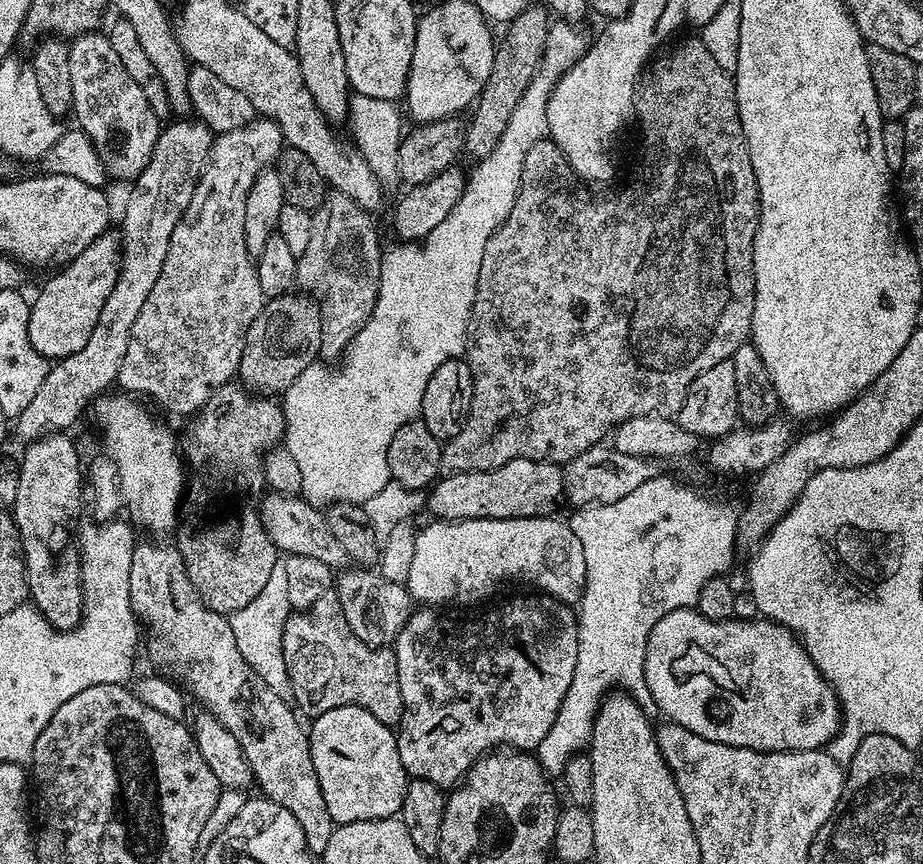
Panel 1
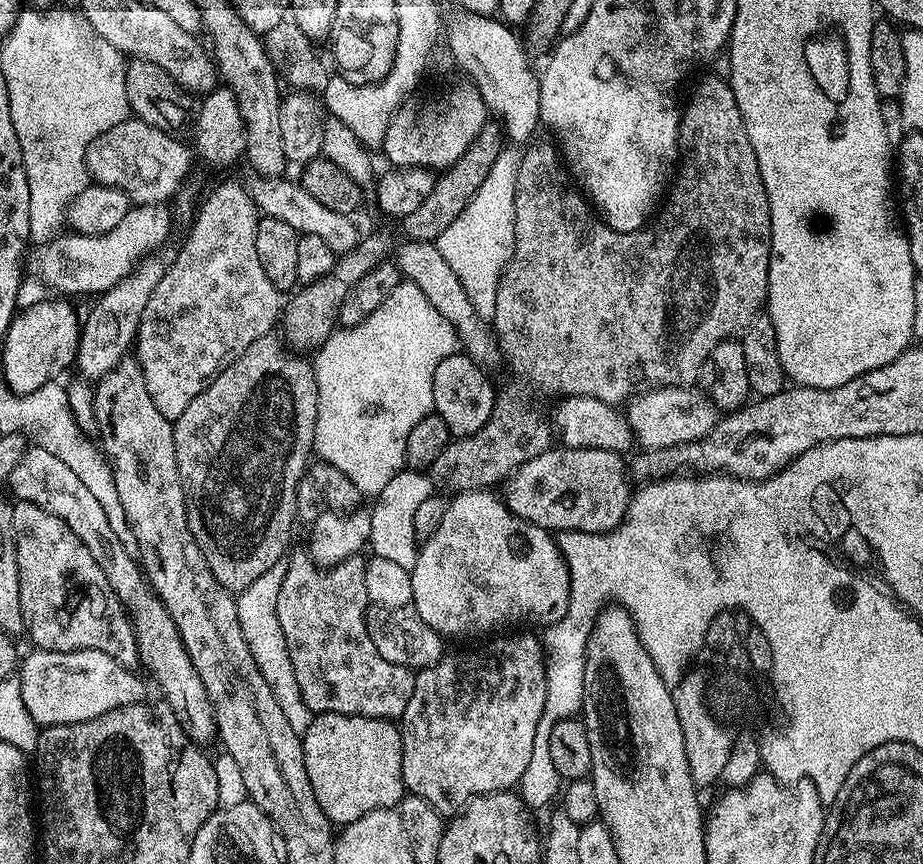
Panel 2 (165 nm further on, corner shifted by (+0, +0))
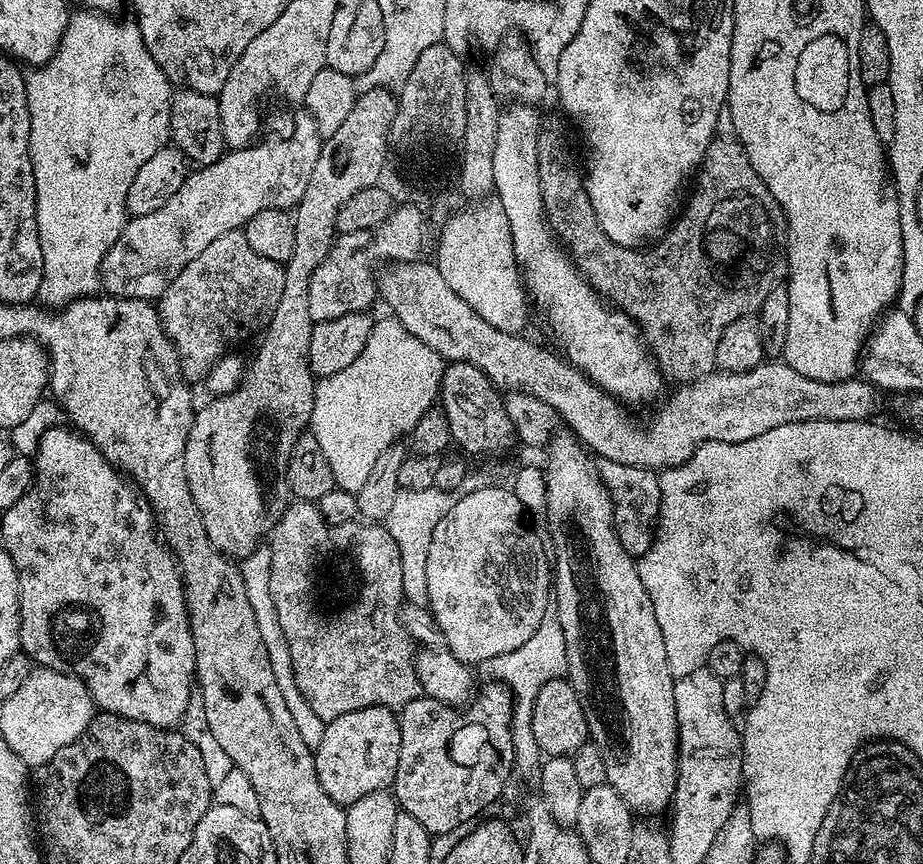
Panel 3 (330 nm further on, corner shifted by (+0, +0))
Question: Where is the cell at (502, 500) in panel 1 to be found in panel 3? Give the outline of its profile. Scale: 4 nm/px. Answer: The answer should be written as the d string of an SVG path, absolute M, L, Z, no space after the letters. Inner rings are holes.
M600 460L598 475L609 496L612 497L616 513L616 533L622 542L622 550L626 550L633 558L639 558L650 550L656 522L660 518L660 478L651 468L626 466L622 462Z

